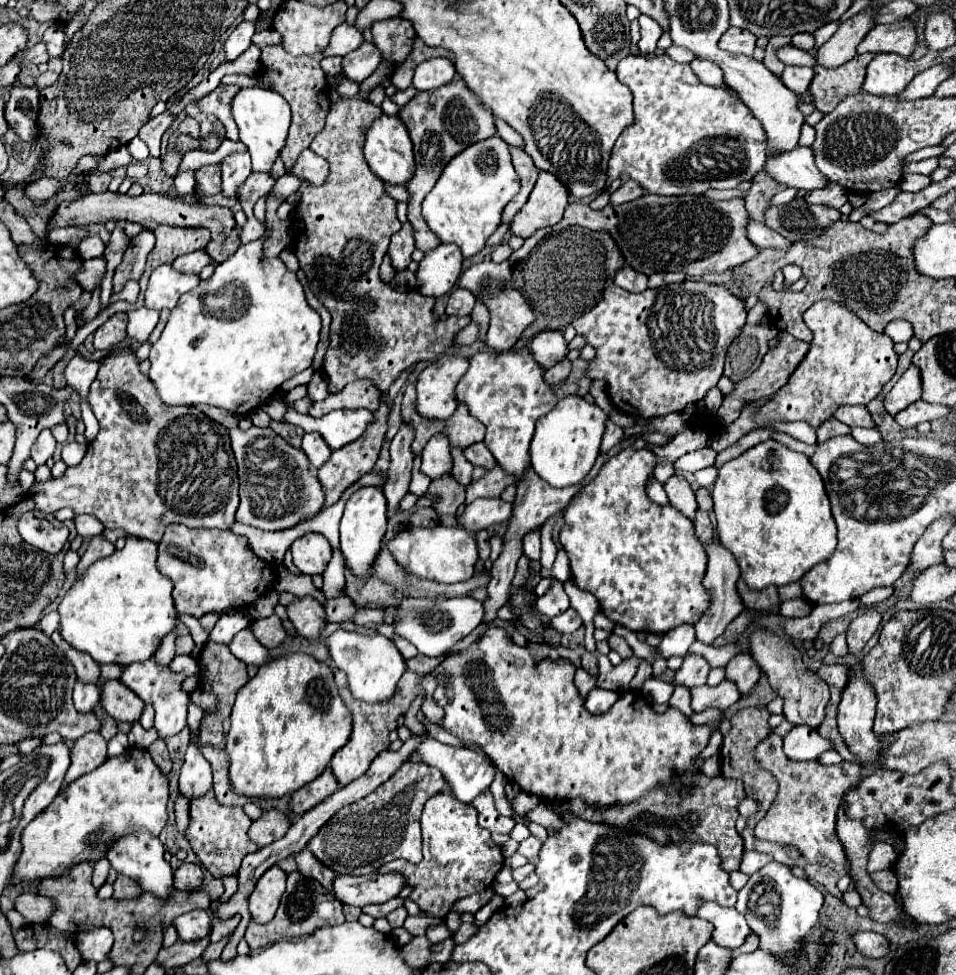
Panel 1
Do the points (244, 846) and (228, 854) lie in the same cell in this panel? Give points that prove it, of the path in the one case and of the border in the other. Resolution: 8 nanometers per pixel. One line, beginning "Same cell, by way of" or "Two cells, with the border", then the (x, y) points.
Same cell, by way of (235, 848)

